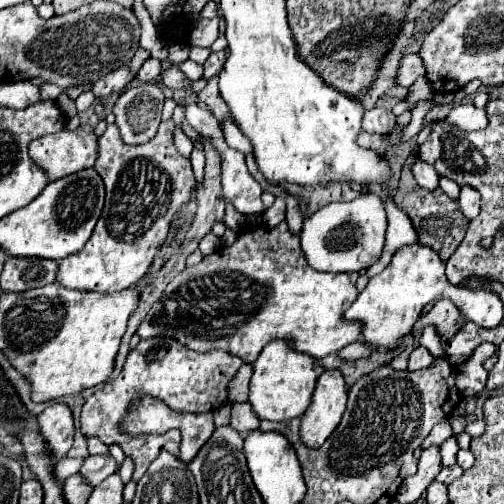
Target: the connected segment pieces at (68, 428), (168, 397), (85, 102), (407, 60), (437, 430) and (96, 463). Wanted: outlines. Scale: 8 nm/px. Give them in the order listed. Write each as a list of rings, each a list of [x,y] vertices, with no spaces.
[[[52,403],[38,415],[38,425],[56,459],[64,457],[74,443],[74,417],[66,403]]]
[[[152,337],[142,339],[134,351],[128,353],[122,373],[104,383],[82,407],[80,415],[80,427],[84,435],[98,435],[106,445],[120,443],[124,453],[134,459],[134,481],[138,481],[148,465],[162,453],[168,451],[172,455],[178,455],[180,447],[180,431],[170,429],[160,435],[140,435],[132,437],[124,433],[122,421],[130,411],[130,405],[134,399],[142,395],[152,395],[160,401],[164,401],[172,411],[176,413],[204,413],[220,409],[224,403],[228,403],[228,383],[234,379],[236,371],[240,369],[244,361],[236,355],[228,355],[226,351],[192,351],[184,347],[182,343],[176,343],[176,339],[168,337]]]
[[[84,91],[84,93],[80,93],[78,99],[76,99],[76,109],[82,113],[82,111],[86,111],[88,107],[92,107],[94,103],[96,103],[94,93],[92,93],[92,91]]]
[[[408,53],[404,59],[402,59],[402,65],[400,65],[400,71],[398,71],[398,85],[404,85],[404,87],[410,87],[418,77],[424,75],[424,63],[420,59],[418,53]]]
[[[442,421],[442,423],[438,423],[438,425],[430,431],[430,435],[422,441],[422,449],[428,449],[428,447],[432,447],[432,445],[440,445],[440,443],[446,441],[450,435],[452,435],[450,421]]]
[[[90,455],[86,457],[80,473],[88,479],[88,483],[98,485],[104,481],[108,475],[112,475],[118,469],[118,463],[112,459],[112,455]]]

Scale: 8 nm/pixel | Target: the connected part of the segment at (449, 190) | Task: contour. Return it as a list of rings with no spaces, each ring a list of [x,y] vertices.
[[[440,177],[440,189],[454,201],[458,201],[460,197],[460,187],[452,181],[452,179],[446,179],[446,177]]]

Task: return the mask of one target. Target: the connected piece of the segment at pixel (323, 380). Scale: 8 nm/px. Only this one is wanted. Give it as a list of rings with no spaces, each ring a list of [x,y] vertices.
[[[322,371],[316,381],[312,403],[302,415],[300,437],[310,449],[318,449],[338,427],[346,409],[346,383],[338,371]]]

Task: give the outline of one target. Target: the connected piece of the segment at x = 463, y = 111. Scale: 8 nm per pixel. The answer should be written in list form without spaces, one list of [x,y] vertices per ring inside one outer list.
[[[462,103],[458,107],[452,107],[444,121],[452,123],[460,131],[478,131],[486,127],[486,111],[476,109],[472,103]]]

